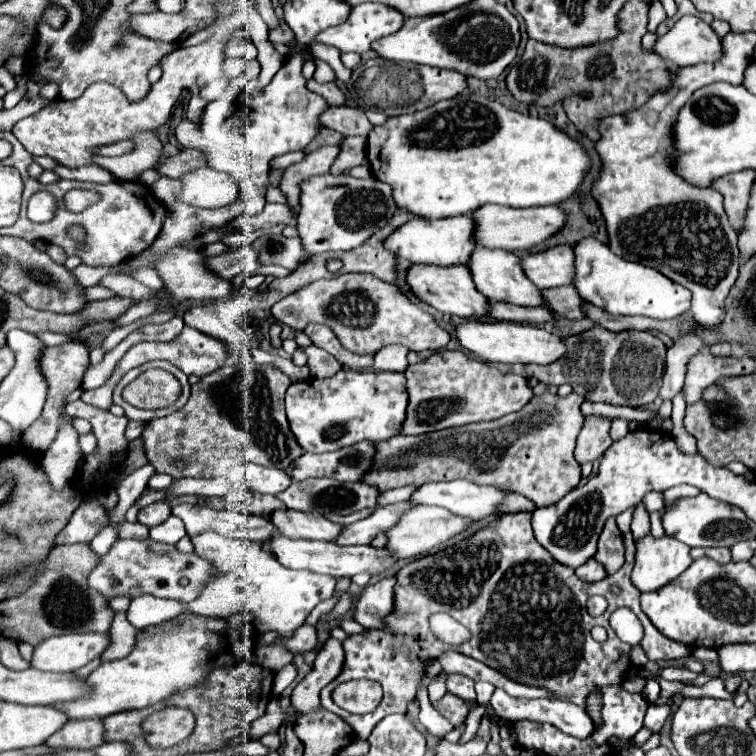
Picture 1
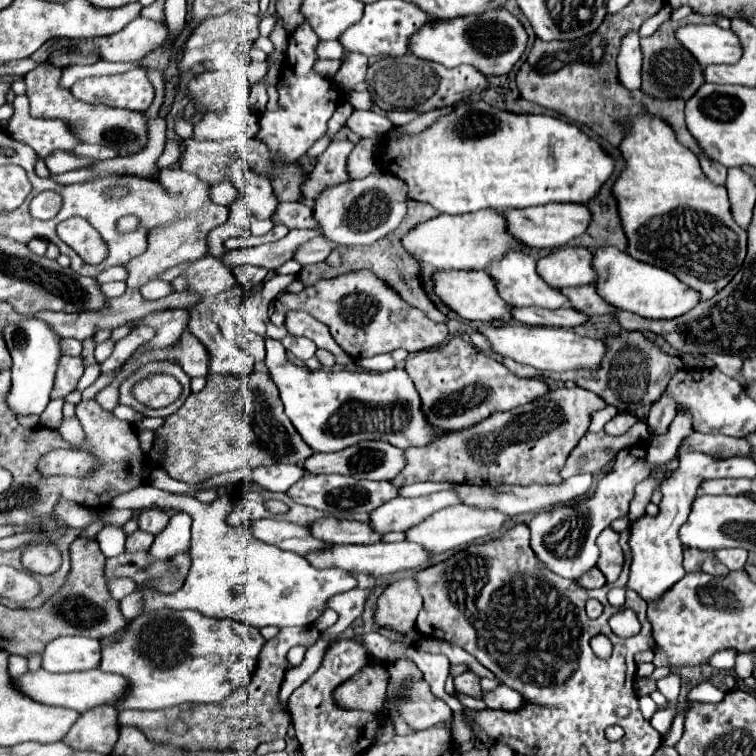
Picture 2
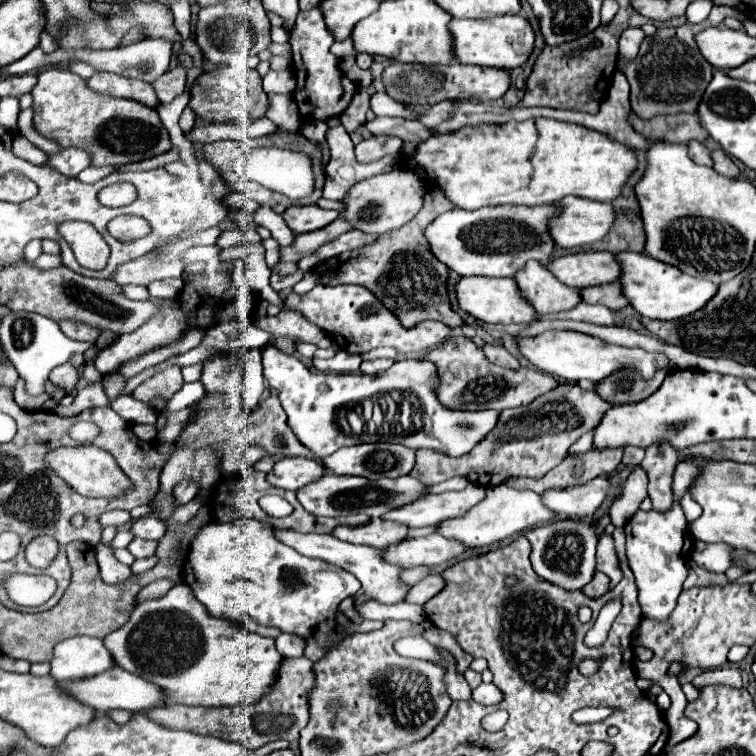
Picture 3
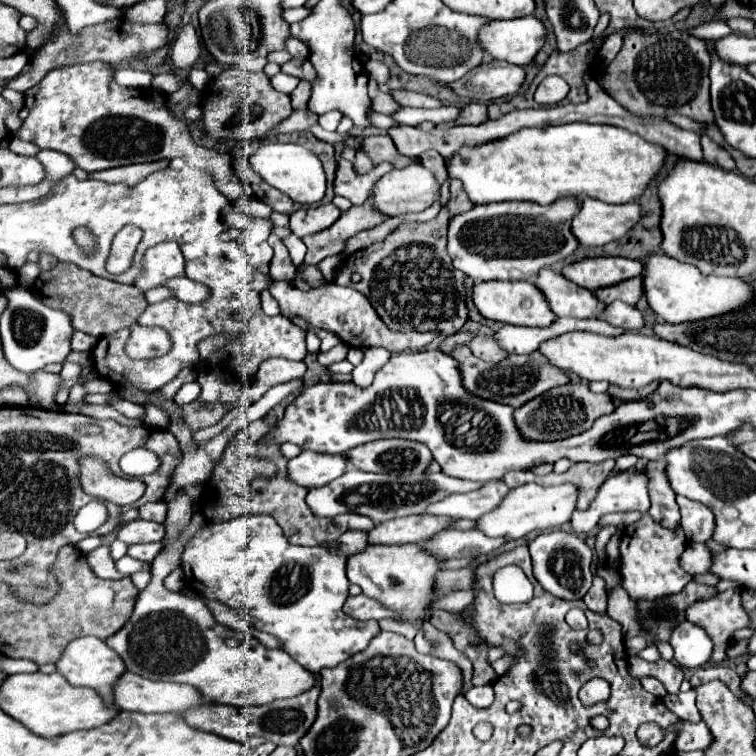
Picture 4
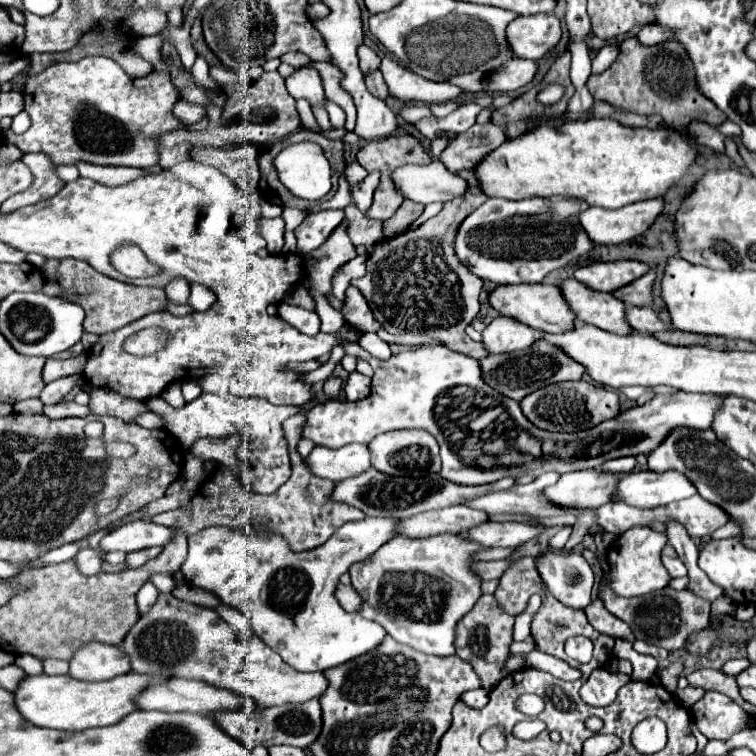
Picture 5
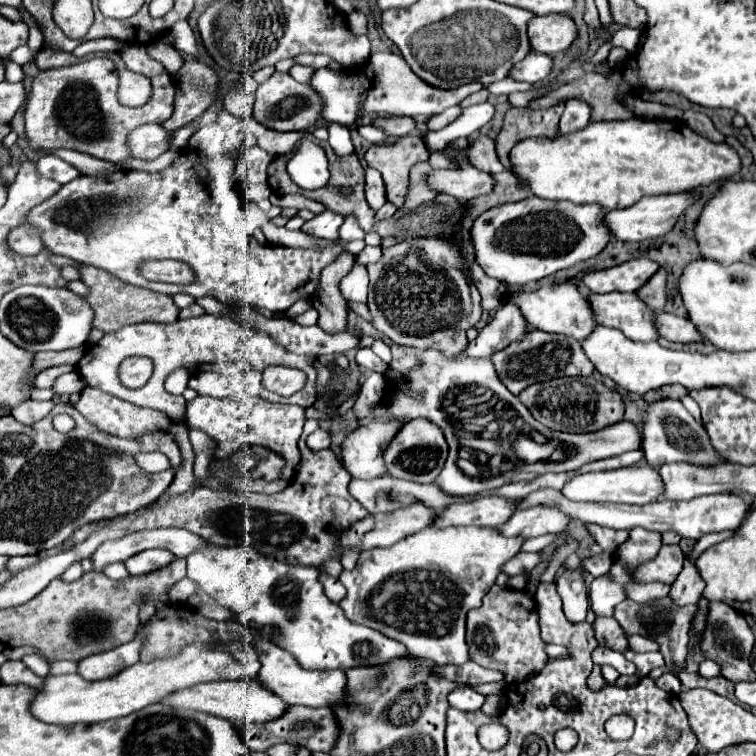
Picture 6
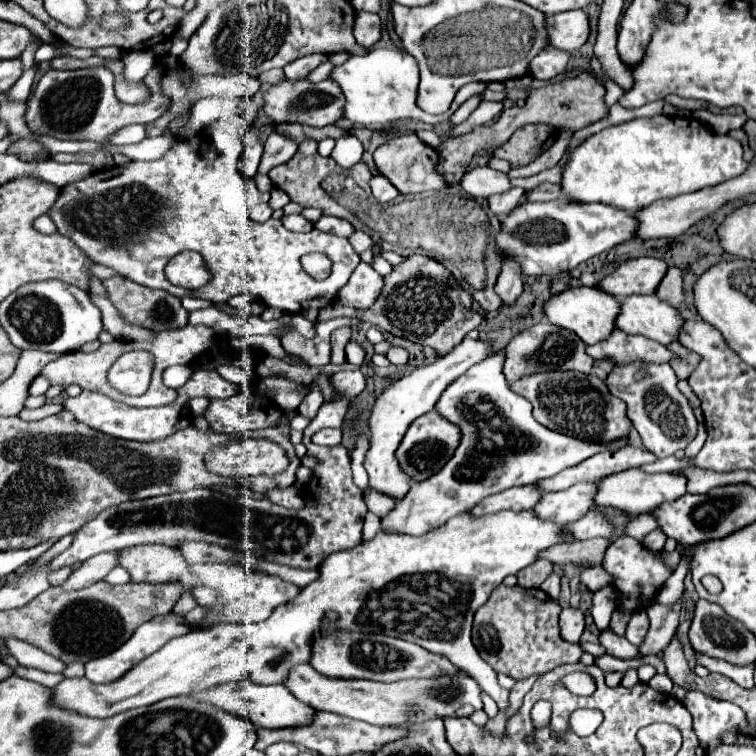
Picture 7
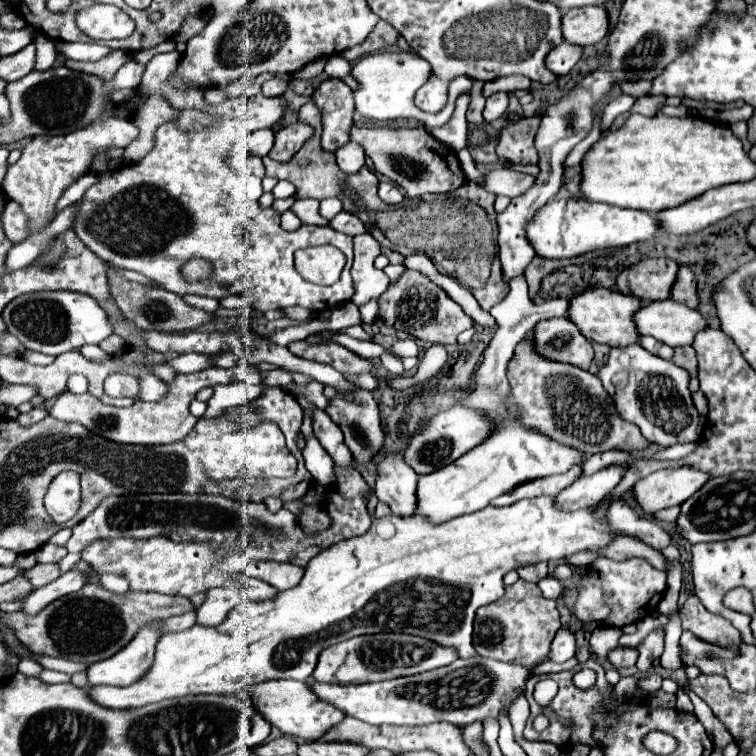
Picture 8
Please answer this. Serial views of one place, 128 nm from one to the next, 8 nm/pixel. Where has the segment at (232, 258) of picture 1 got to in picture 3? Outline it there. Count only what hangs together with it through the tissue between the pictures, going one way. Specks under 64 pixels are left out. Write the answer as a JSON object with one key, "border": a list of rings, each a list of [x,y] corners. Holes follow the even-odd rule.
{"border":[[[340,216],[338,220],[334,220],[332,224],[320,228],[316,232],[298,234],[296,244],[292,244],[292,248],[282,248],[282,260],[284,262],[298,262],[300,258],[314,254],[320,246],[336,240],[338,236],[342,236],[348,230],[354,230],[354,226],[344,216]]]}

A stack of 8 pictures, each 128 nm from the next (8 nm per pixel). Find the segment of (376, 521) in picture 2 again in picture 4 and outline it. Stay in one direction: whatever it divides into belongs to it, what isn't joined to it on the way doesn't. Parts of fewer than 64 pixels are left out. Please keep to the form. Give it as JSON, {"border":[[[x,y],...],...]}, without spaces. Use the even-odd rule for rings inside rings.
{"border":[[[486,482],[484,488],[460,496],[450,496],[448,500],[442,500],[440,504],[432,504],[428,508],[428,514],[444,514],[452,518],[472,518],[478,520],[486,512],[494,510],[504,496],[508,494],[508,486],[504,482]]]}

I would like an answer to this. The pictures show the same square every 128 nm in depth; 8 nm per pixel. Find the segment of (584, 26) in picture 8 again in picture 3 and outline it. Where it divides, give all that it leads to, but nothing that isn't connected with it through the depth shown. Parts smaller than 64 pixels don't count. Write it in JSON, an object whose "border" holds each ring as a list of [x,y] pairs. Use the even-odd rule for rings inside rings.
{"border":[[[500,16],[492,20],[452,20],[454,50],[460,64],[480,64],[494,68],[516,68],[522,66],[534,50],[534,30],[522,16]]]}

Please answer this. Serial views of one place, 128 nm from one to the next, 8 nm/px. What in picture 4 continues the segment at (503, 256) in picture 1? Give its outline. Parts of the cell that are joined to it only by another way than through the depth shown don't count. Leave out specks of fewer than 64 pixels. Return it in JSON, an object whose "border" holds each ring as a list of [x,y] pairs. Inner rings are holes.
{"border":[[[542,268],[540,276],[536,278],[536,286],[544,292],[550,308],[556,312],[556,316],[572,316],[572,318],[602,318],[606,304],[596,298],[592,290],[586,290],[570,280],[566,280],[562,274]]]}

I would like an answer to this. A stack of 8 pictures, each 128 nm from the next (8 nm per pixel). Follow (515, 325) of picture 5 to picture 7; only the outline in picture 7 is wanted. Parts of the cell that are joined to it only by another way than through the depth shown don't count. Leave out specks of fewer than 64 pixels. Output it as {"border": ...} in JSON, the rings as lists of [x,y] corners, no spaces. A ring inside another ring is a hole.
{"border":[[[512,254],[502,256],[502,270],[494,290],[504,300],[504,304],[512,304],[522,294],[522,272],[520,264]],[[464,338],[452,352],[438,358],[434,364],[422,366],[422,368],[414,370],[412,374],[408,374],[408,376],[404,376],[404,378],[400,378],[400,380],[396,380],[394,384],[388,386],[388,390],[376,402],[372,418],[370,418],[372,442],[370,442],[370,450],[366,452],[366,460],[364,460],[364,468],[370,474],[370,488],[374,488],[376,492],[380,492],[384,496],[390,496],[394,500],[402,500],[408,494],[410,476],[400,468],[400,464],[396,460],[396,450],[398,450],[398,446],[404,438],[404,432],[408,430],[408,426],[418,416],[434,410],[434,406],[436,406],[438,398],[442,396],[442,392],[458,376],[462,376],[470,366],[474,366],[476,362],[484,360],[490,354],[492,354],[492,350],[488,348],[488,344],[484,344],[480,340]]]}

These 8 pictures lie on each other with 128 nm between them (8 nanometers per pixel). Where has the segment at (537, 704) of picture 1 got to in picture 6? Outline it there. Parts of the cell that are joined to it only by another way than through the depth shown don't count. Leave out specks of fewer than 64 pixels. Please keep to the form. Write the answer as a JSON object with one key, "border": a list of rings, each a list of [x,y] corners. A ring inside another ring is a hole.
{"border":[[[458,686],[448,694],[448,704],[450,704],[450,708],[456,708],[456,710],[474,712],[482,706],[482,694],[478,694],[470,686],[466,686],[466,688]]]}

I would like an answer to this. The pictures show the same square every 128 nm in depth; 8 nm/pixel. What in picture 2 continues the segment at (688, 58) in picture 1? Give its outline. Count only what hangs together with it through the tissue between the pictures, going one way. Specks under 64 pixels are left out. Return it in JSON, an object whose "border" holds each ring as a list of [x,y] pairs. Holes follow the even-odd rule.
{"border":[[[688,24],[676,32],[676,38],[696,54],[700,64],[736,64],[742,58],[742,46],[732,30],[724,30],[716,24]]]}

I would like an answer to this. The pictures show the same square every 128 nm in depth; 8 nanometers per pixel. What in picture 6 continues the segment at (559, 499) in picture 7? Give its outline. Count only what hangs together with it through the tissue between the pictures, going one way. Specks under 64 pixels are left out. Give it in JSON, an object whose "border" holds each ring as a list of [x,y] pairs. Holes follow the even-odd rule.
{"border":[[[538,504],[526,510],[516,512],[508,522],[500,526],[500,530],[506,532],[506,536],[542,536],[548,532],[562,532],[570,524],[570,516],[564,514],[558,506]]]}

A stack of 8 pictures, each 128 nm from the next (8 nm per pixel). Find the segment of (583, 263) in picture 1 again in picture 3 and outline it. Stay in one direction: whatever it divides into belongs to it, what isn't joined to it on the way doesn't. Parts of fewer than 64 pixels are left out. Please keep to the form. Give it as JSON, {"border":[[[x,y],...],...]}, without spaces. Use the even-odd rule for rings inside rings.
{"border":[[[620,252],[618,260],[622,264],[620,282],[624,286],[624,296],[628,296],[630,304],[646,318],[654,320],[678,320],[684,316],[694,314],[696,310],[704,308],[718,292],[718,284],[688,276],[686,272],[678,270],[676,266],[664,264],[648,254],[638,252]]]}

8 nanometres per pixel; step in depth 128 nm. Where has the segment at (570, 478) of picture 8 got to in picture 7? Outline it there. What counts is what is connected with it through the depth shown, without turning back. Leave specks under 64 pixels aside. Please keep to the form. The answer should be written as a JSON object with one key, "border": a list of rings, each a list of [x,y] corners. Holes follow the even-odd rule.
{"border":[[[528,484],[528,486],[518,486],[504,490],[496,496],[488,496],[488,500],[482,500],[472,514],[492,514],[500,510],[524,510],[524,508],[534,508],[536,502],[542,498],[542,488],[538,484]]]}

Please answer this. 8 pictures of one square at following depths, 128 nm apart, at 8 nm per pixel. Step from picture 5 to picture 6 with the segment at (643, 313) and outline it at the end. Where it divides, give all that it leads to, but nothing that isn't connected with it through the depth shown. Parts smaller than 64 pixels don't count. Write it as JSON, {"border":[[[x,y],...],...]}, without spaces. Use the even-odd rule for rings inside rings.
{"border":[[[658,312],[656,314],[656,328],[660,328],[660,336],[670,342],[682,342],[682,344],[706,342],[706,338],[698,332],[698,328],[692,320],[678,318],[674,314]]]}

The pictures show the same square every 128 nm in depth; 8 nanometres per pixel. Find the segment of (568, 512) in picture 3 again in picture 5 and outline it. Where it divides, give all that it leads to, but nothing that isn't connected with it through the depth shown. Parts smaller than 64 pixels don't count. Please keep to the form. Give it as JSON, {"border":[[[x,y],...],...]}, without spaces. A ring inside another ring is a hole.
{"border":[[[636,470],[622,476],[618,496],[614,500],[622,500],[636,508],[656,508],[690,498],[696,492],[694,482],[682,472],[668,470],[658,474],[650,470]],[[558,530],[558,532],[548,540],[548,548],[550,548],[550,550],[562,550],[562,546],[566,544],[570,532],[572,532],[572,530]]]}

